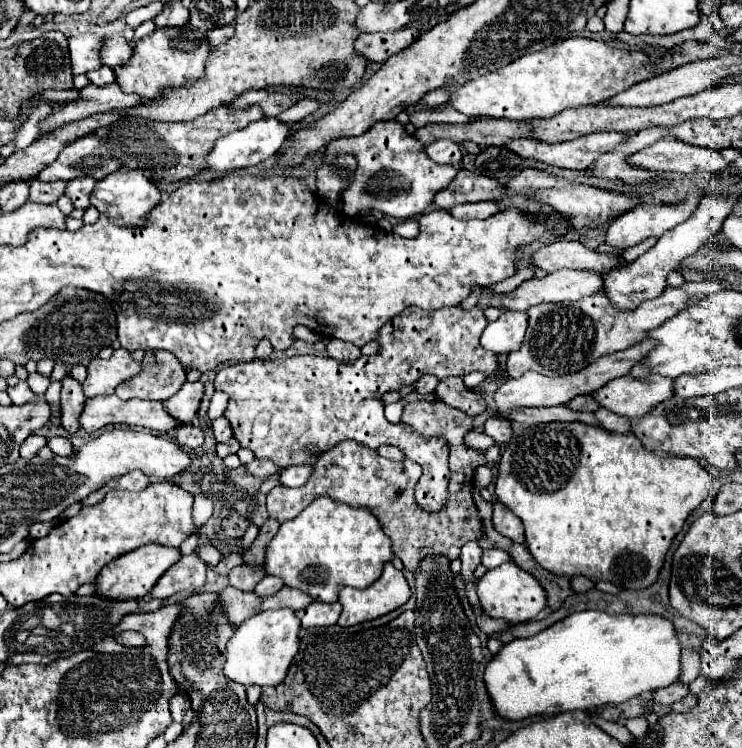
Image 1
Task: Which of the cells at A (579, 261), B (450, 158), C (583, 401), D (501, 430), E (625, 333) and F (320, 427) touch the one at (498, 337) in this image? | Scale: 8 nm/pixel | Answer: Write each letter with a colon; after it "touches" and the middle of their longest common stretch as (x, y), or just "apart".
A: apart
B: apart
C: apart
D: apart
E: touches (524, 334)
F: touches (482, 345)

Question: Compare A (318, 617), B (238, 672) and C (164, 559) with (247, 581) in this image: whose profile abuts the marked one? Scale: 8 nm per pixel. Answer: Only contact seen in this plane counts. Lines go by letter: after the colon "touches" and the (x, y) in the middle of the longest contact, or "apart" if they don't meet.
A: apart
B: apart
C: apart

